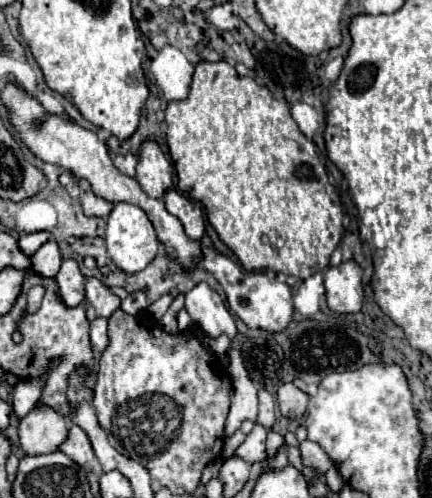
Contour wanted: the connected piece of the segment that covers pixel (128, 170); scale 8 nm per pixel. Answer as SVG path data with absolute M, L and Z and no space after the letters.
M124 154L124 156L114 158L114 166L126 176L136 174L136 164L138 164L138 156L134 156L134 154Z

